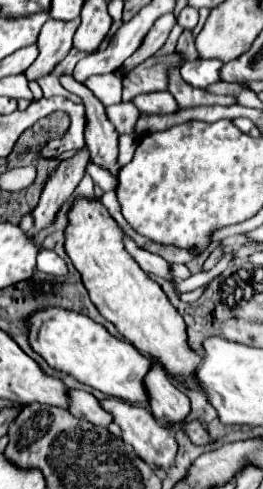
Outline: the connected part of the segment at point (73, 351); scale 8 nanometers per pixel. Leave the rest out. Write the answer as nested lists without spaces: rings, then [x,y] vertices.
[[[44,308],[34,312],[28,320],[28,344],[48,362],[50,368],[72,374],[78,382],[92,386],[106,396],[116,396],[126,402],[148,400],[142,378],[150,370],[150,360],[130,342],[114,338],[104,326],[80,312],[64,308]]]

